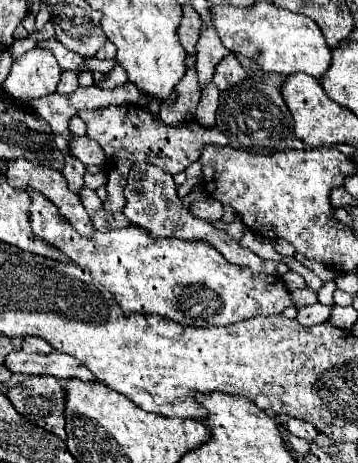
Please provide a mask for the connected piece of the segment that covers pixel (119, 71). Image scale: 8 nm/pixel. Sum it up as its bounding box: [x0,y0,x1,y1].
[94,65,128,89]

